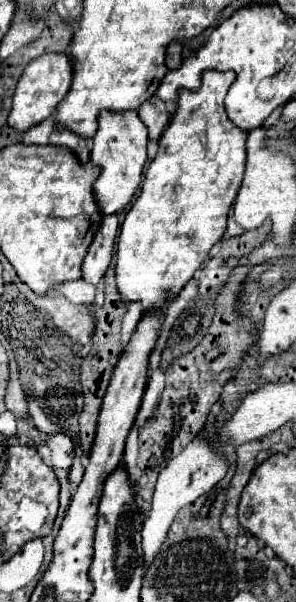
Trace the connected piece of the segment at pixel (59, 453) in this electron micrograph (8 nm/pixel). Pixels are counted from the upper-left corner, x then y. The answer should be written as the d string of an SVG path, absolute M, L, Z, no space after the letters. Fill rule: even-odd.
M65 432L47 434L45 444L51 450L51 466L53 468L71 468L73 466L73 442Z

